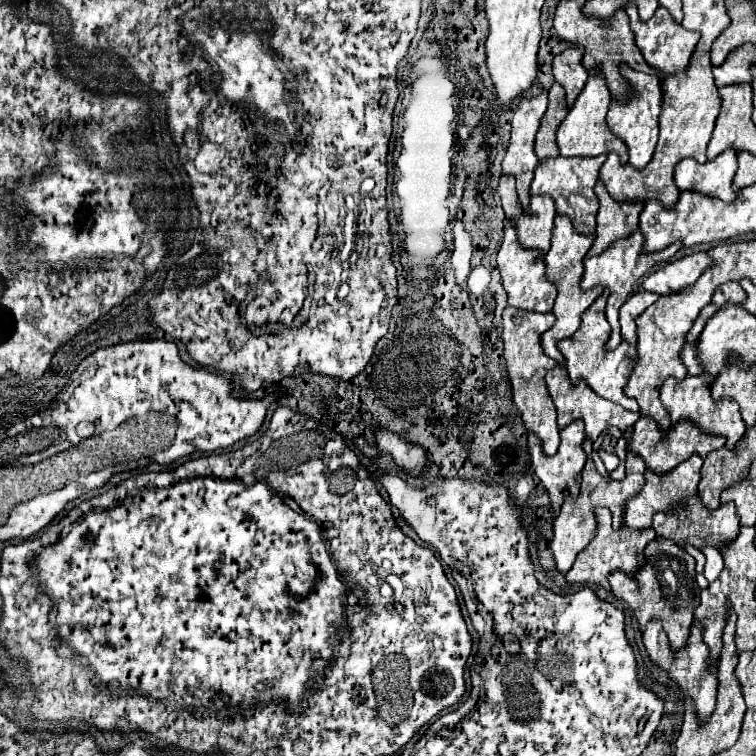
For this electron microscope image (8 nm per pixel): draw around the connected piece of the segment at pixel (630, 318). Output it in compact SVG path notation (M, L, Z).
M640 290L640 292L636 292L636 294L620 308L620 324L622 324L622 338L624 338L624 340L636 342L636 334L634 334L634 332L636 332L636 326L634 326L634 320L636 320L648 306L652 306L656 300L658 300L658 294Z

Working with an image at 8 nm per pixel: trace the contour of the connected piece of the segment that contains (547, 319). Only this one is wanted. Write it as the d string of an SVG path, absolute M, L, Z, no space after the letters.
M508 306L502 314L504 358L508 364L508 378L510 378L512 390L514 390L514 404L522 412L524 426L542 438L544 452L550 456L556 454L560 436L558 436L558 424L556 424L556 406L548 394L544 376L550 368L556 366L556 362L544 354L542 344L540 344L540 336L554 324L554 320L556 318L552 312L546 312L546 314L526 312L526 310L512 308L512 306Z

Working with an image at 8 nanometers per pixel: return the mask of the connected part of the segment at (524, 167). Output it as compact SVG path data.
M542 92L534 98L524 98L518 104L514 118L512 118L512 136L510 136L506 158L502 162L502 170L504 170L504 174L512 174L516 178L516 188L518 188L522 208L530 206L530 184L534 178L534 168L538 166L538 156L534 154L534 138L536 138L536 132L540 128L540 118L544 116L546 106L548 106L548 94L546 92Z

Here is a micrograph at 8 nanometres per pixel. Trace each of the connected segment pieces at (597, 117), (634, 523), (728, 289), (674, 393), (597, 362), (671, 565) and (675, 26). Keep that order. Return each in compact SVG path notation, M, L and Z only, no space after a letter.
M588 74L586 86L580 92L578 100L574 102L572 110L568 112L568 116L564 118L564 122L560 124L556 136L558 136L558 148L562 156L590 156L590 154L608 154L608 152L618 152L620 158L624 158L622 164L628 162L628 148L626 144L612 134L612 130L606 124L606 112L610 106L610 90L606 86L606 80L600 74Z
M692 454L688 460L684 460L682 464L678 464L674 470L670 470L666 474L656 474L652 470L646 470L644 472L646 482L644 482L642 490L636 496L628 498L626 514L624 514L626 524L634 530L650 528L652 516L656 512L672 512L672 506L676 506L676 502L684 502L684 498L696 494L698 482L700 482L700 468L702 468L702 458L698 454Z
M738 280L722 284L722 286L714 292L714 296L712 296L712 304L716 304L718 308L720 308L724 302L736 302L736 304L742 304L744 300L746 300L746 292L744 292L744 288L740 286Z
M700 374L700 376L686 376L682 382L678 382L676 378L666 378L664 384L660 386L660 398L664 402L664 406L670 412L672 422L678 422L680 418L688 418L692 422L696 422L700 426L700 430L710 432L710 434L720 434L726 436L726 446L736 446L736 442L744 436L744 420L740 416L740 406L734 400L720 400L716 402L710 394L714 378L708 374Z
M604 290L604 294L600 294L594 304L582 314L582 324L580 328L570 336L560 340L556 346L562 352L562 356L566 358L566 370L570 374L570 380L576 384L578 380L584 380L592 390L596 390L598 396L612 400L620 406L624 406L630 412L638 412L638 404L634 402L634 398L628 398L624 394L624 386L628 384L630 372L636 366L636 346L628 344L622 340L622 344L614 350L604 350L608 338L610 338L610 324L604 316L604 308L606 308L606 300L608 300L608 290Z
M656 538L644 548L644 566L636 572L636 576L626 576L624 572L616 570L608 576L612 586L612 594L630 604L634 616L640 622L640 628L648 624L652 618L660 618L662 626L670 638L672 650L680 650L690 634L690 626L694 620L694 610L700 606L700 588L696 584L694 572L694 558L676 542L668 538Z
M630 2L626 6L626 12L630 16L630 26L632 26L632 32L636 34L636 46L640 48L640 52L644 54L646 62L656 66L660 72L664 74L678 74L680 70L684 70L690 62L690 56L700 40L700 32L692 32L692 30L686 30L684 26L680 26L670 14L668 10L664 10L664 6L660 6L654 16L650 20L640 20L638 16L638 10L636 6Z

